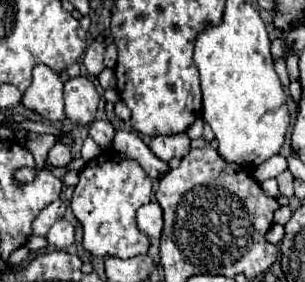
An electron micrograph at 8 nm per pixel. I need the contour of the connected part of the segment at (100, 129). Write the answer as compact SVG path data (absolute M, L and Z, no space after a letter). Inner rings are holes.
M97 120L97 122L91 124L89 134L91 134L91 138L97 142L97 146L101 150L107 150L107 148L111 148L111 142L113 142L113 136L115 136L115 128L105 120Z

